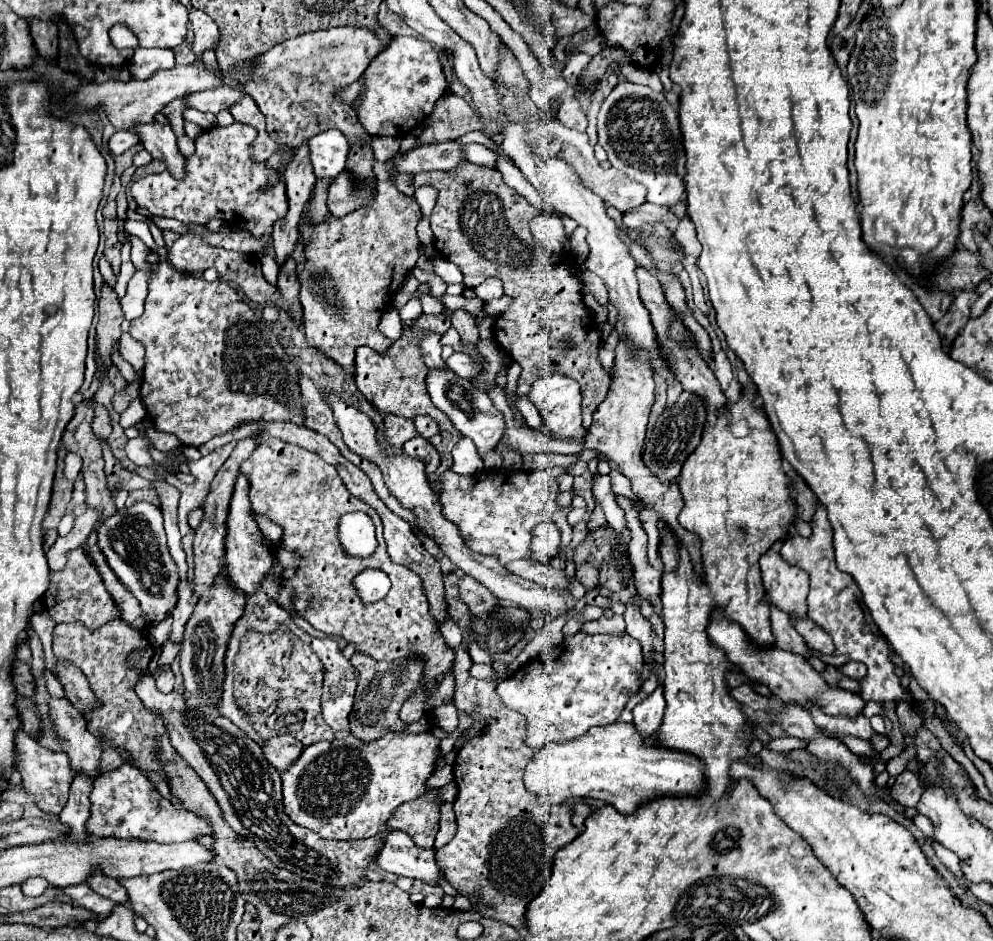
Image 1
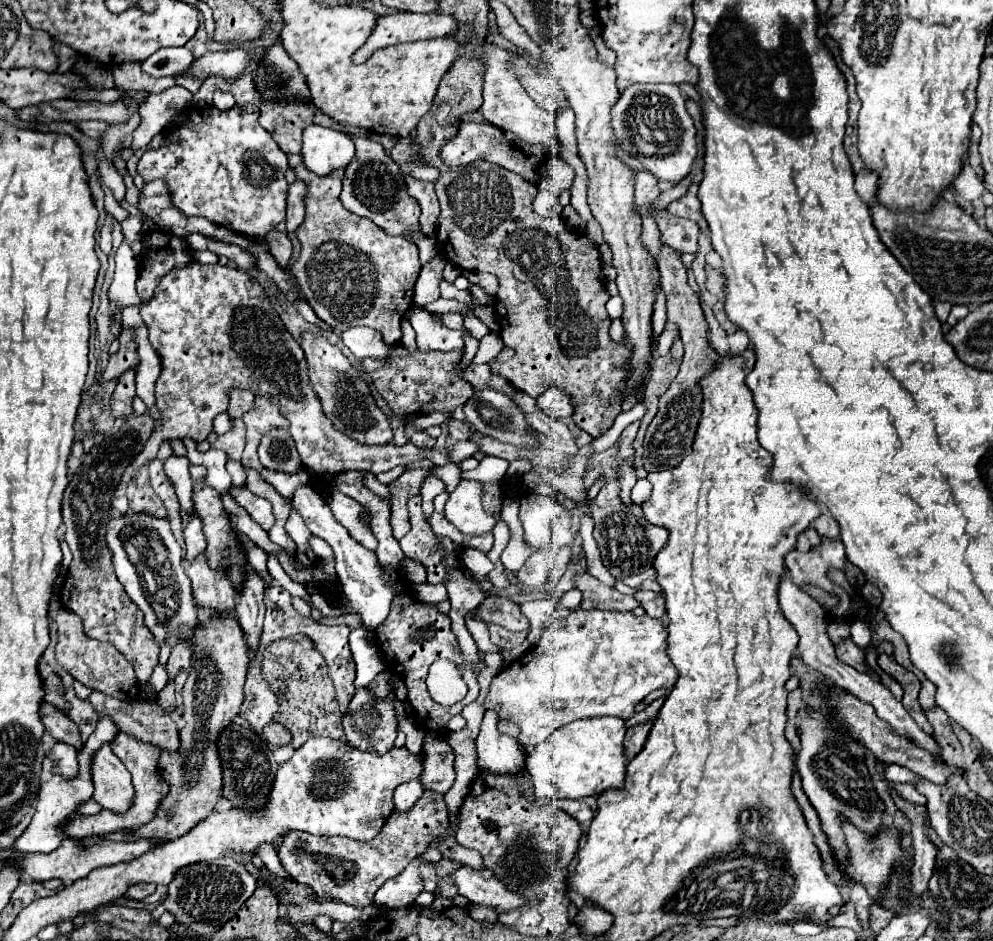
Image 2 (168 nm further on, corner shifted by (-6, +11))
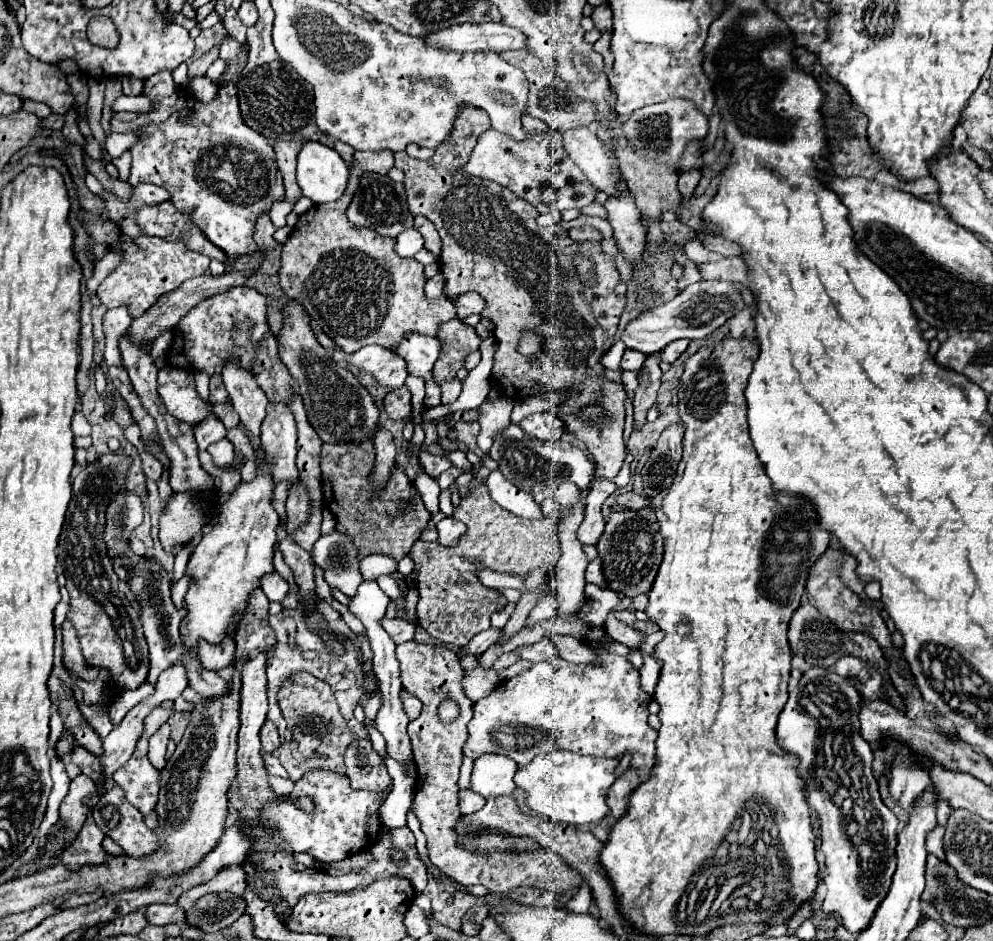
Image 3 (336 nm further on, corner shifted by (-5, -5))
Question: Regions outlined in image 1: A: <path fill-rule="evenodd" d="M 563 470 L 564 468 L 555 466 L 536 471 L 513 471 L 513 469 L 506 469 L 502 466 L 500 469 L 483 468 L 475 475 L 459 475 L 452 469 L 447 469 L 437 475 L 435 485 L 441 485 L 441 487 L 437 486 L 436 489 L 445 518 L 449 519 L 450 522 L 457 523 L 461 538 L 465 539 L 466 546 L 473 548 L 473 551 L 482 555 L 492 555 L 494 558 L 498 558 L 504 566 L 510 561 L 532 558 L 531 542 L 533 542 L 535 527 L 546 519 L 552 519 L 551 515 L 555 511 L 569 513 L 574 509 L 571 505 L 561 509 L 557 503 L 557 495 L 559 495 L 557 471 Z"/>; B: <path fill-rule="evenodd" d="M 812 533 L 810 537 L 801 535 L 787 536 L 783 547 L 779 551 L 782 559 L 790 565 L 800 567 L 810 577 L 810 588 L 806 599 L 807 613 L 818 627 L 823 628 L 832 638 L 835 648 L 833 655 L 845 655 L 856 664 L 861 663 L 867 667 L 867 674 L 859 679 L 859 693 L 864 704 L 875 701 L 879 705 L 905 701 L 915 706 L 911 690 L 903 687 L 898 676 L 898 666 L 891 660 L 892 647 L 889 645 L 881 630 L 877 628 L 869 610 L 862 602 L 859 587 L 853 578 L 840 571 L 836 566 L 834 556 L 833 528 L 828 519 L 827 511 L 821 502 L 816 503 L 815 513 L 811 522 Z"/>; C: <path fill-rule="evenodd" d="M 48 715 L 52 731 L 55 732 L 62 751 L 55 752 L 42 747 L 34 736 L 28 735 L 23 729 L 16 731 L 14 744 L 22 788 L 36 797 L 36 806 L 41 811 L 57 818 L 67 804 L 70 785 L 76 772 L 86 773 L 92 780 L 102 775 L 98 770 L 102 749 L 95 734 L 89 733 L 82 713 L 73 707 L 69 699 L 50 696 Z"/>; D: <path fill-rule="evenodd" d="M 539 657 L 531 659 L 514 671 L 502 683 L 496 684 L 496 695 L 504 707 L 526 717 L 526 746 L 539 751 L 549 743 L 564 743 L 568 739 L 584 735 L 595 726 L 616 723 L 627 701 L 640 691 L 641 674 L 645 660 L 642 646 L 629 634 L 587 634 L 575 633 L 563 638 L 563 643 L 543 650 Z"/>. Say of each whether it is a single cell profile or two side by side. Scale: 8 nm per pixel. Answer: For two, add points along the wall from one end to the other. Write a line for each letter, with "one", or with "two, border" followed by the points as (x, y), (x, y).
A: one
B: one
C: two, border (62, 749), (68, 757), (69, 765), (76, 771)
D: one

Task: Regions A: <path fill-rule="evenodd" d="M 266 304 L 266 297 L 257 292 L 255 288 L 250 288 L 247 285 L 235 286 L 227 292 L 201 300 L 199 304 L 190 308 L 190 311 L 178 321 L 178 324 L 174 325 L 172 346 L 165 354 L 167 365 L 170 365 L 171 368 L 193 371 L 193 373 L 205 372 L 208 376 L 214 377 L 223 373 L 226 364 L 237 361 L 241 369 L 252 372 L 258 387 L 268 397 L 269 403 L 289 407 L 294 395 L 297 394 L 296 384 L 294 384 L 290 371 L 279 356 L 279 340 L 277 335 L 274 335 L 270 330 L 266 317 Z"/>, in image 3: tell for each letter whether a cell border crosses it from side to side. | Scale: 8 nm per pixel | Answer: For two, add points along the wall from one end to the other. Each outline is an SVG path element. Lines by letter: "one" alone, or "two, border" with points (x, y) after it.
A: one

